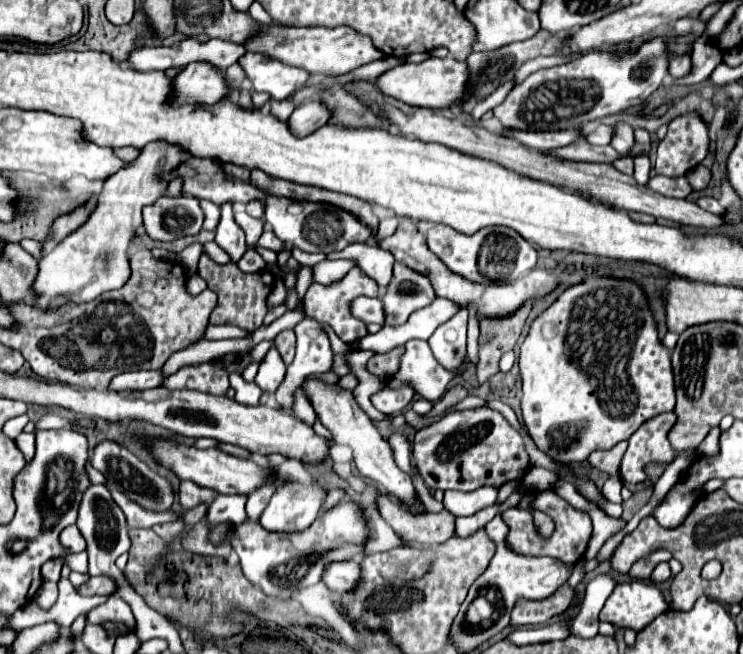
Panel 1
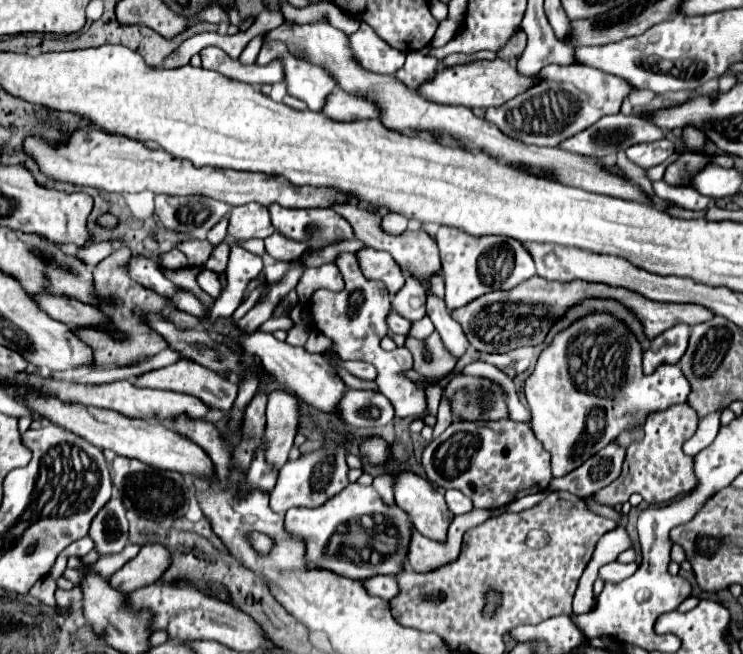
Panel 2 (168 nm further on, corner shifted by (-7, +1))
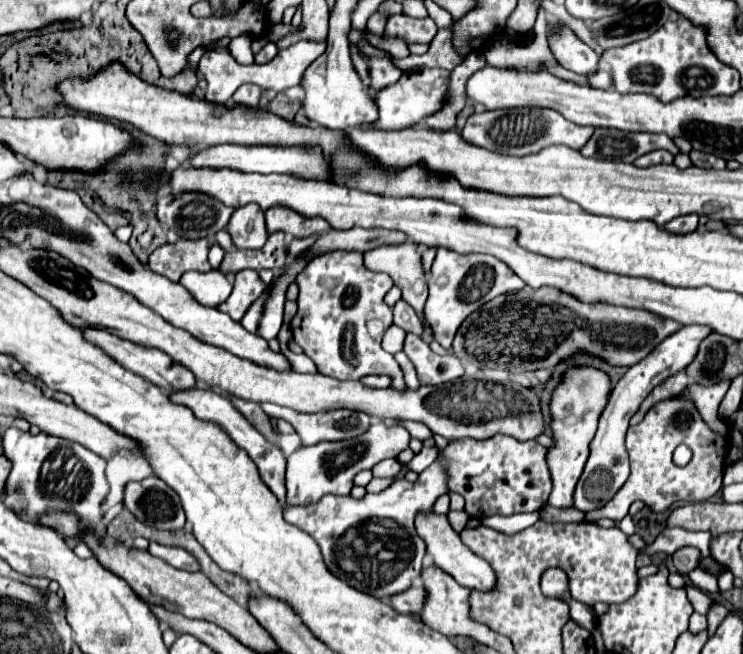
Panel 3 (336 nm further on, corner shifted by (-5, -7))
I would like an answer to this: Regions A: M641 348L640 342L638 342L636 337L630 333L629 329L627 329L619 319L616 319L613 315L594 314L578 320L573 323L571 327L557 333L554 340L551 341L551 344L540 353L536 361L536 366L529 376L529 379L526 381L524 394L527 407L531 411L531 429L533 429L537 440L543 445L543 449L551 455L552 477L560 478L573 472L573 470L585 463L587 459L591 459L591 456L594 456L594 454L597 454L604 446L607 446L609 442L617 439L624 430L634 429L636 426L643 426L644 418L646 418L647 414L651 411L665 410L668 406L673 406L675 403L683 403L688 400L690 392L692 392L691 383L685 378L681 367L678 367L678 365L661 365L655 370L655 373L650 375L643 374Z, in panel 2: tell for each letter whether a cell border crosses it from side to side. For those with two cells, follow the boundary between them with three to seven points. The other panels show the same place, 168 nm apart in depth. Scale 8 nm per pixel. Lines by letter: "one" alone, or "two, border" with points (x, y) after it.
A: one

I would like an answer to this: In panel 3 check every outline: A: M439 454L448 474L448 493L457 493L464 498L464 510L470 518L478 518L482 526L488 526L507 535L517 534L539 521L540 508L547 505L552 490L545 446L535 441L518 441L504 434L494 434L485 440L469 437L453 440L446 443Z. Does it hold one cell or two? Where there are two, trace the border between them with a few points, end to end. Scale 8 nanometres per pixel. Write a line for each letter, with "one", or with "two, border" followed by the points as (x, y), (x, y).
A: two, border (539, 510), (517, 512), (510, 515), (494, 514), (480, 519)

